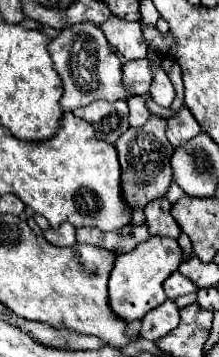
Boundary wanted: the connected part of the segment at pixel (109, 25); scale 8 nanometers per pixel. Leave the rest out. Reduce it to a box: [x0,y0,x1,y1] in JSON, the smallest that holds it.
[100,17,148,59]

